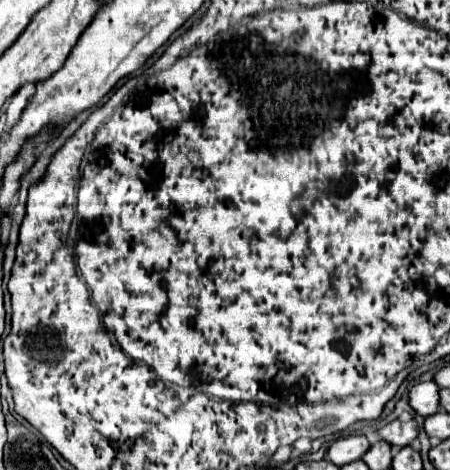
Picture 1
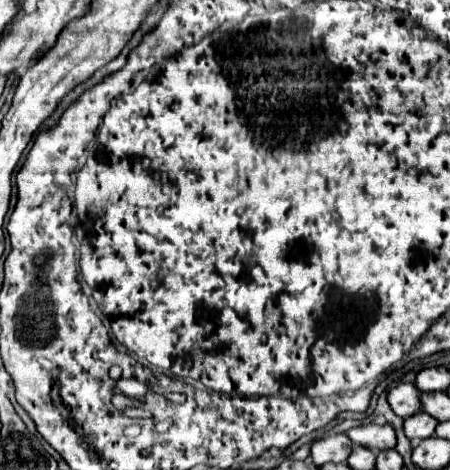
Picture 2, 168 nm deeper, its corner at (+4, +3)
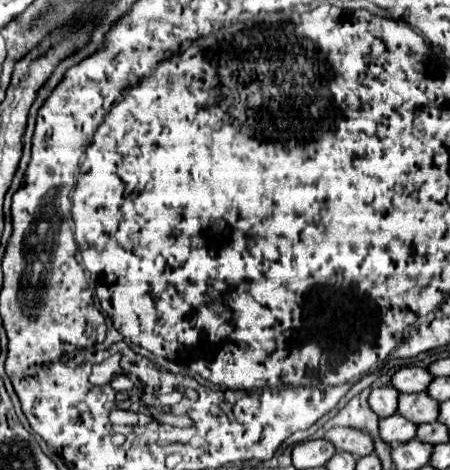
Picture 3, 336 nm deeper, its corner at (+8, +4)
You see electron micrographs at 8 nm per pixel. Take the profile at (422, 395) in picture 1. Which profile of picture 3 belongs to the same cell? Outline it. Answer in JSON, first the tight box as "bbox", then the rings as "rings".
{"bbox":[368,387,398,419],"rings":[[[388,387],[372,389],[372,393],[368,395],[368,405],[380,419],[384,419],[396,413],[396,397],[398,393],[394,389],[388,389]]]}

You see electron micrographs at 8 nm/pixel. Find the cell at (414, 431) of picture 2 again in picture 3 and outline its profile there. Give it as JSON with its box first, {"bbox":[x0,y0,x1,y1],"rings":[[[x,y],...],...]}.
{"bbox":[378,413,416,445],"rings":[[[398,413],[386,419],[380,419],[378,429],[380,429],[380,439],[388,445],[406,443],[416,435],[416,425],[408,425],[408,421],[404,421],[404,417],[400,417]]]}

